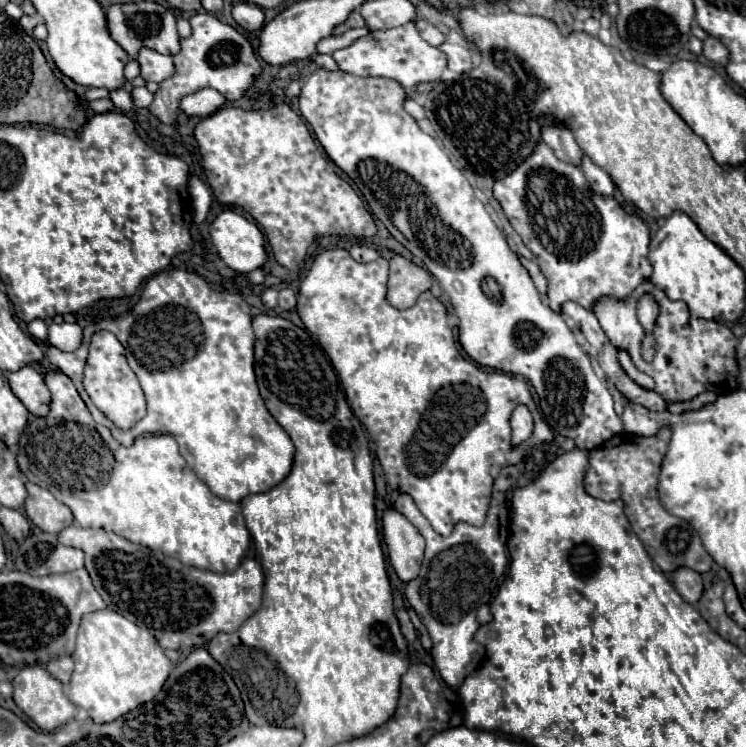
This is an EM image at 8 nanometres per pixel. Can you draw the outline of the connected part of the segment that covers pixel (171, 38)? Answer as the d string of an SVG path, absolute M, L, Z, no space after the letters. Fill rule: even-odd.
M141 1L141 3L115 3L107 11L107 27L111 37L129 53L131 59L139 55L141 47L155 49L165 55L179 53L179 33L177 33L177 19L171 9L155 3L155 1Z

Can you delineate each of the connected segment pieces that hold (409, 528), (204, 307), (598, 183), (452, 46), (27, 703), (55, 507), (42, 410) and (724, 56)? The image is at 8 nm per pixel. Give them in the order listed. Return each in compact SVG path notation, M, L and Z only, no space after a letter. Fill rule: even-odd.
M389 507L383 513L383 539L387 545L389 561L399 579L405 583L415 579L423 561L423 535L407 521L405 515Z
M171 269L153 275L141 293L139 303L117 319L105 319L83 329L83 343L77 351L65 353L57 347L49 347L47 359L59 371L63 371L81 393L83 401L87 403L93 417L111 429L113 437L123 445L131 445L133 437L141 433L169 433L179 443L179 451L185 457L187 465L201 477L201 481L211 489L213 495L239 503L243 497L251 493L265 493L277 487L293 467L295 445L285 429L273 419L267 411L265 401L259 395L255 369L253 369L253 343L255 333L251 329L251 309L245 299L237 293L215 291L207 285L207 281L191 271L185 269ZM99 329L109 329L119 337L127 351L129 367L139 377L139 383L145 391L147 399L147 415L131 429L123 431L117 429L91 401L83 387L83 369L87 361L87 347L91 335Z
M587 155L581 161L581 169L583 169L585 177L589 177L589 185L593 185L593 189L597 189L597 193L607 195L607 197L613 195L615 185L611 181L611 177L599 165L595 165Z
M443 43L439 47L447 59L449 59L449 69L455 73L465 73L473 67L473 51L467 45L457 45L457 43Z
M33 665L33 667L23 667L15 677L13 677L13 701L17 707L43 731L53 731L59 725L67 723L69 719L75 717L77 707L67 699L63 693L63 685L47 673L47 669Z
M29 481L25 483L25 487L29 493L25 501L25 513L41 531L59 533L61 529L73 523L71 509L59 503L47 489Z
M23 365L19 371L7 375L13 393L21 399L21 403L37 417L43 417L49 411L49 389L39 371L31 365Z
M707 37L703 41L703 55L709 61L721 65L721 67L725 67L729 63L729 51L727 51L727 47L719 39L715 39L715 37Z

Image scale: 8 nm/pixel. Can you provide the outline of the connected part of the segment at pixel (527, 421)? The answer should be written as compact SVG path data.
M517 405L511 413L511 429L513 429L513 443L523 443L533 433L533 417L525 405Z

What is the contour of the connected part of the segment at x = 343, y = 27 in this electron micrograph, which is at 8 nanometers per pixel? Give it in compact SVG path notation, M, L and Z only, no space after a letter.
M359 9L351 11L351 15L347 17L347 21L341 23L341 25L337 25L331 35L341 35L341 33L345 33L345 31L349 31L349 29L355 29L355 27L365 27L365 19L361 17Z

